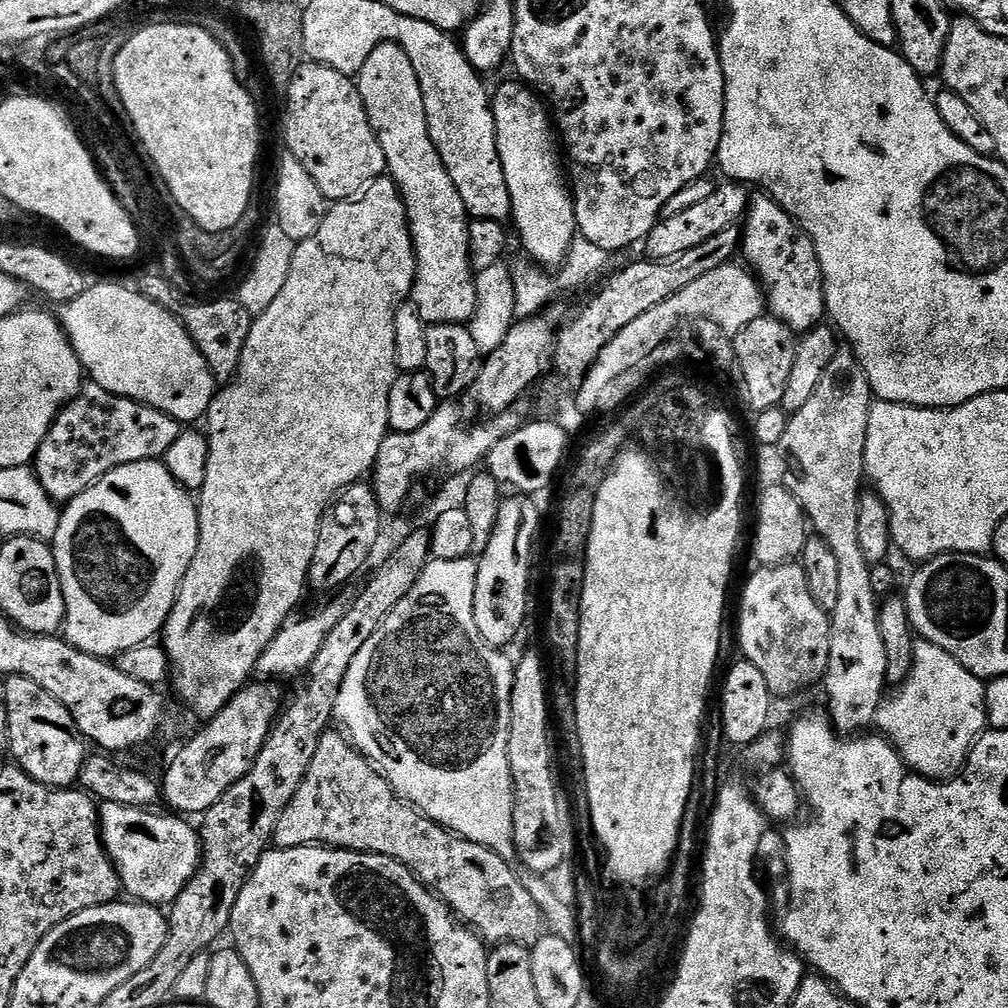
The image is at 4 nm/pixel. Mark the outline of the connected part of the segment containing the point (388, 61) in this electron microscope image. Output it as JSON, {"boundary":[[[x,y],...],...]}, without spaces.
{"boundary":[[[380,44],[372,53],[370,58],[366,58],[366,62],[362,66],[362,70],[358,73],[358,87],[360,97],[366,106],[366,114],[372,118],[372,128],[376,131],[378,142],[382,146],[382,150],[386,154],[386,162],[388,163],[386,172],[391,176],[393,182],[400,188],[400,197],[406,206],[406,214],[408,215],[408,229],[412,235],[412,245],[416,251],[416,280],[412,283],[412,295],[410,302],[416,307],[416,312],[423,318],[425,325],[434,324],[462,324],[467,325],[472,319],[472,315],[477,310],[476,303],[476,282],[472,270],[472,263],[468,257],[468,226],[470,217],[466,206],[462,202],[462,194],[458,194],[458,186],[454,186],[454,182],[450,178],[450,174],[446,170],[446,166],[442,162],[442,158],[438,154],[438,150],[434,146],[434,142],[430,138],[430,130],[426,122],[426,106],[422,98],[422,86],[418,86],[418,74],[414,74],[414,66],[410,62],[410,58],[406,58],[406,50],[402,50],[397,44]]]}

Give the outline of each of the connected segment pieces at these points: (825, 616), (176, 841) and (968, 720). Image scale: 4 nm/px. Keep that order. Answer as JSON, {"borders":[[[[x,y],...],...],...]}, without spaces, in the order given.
{"borders":[[[[789,562],[786,564],[769,564],[760,566],[755,569],[757,572],[749,578],[744,584],[744,593],[740,596],[740,648],[743,659],[750,661],[754,666],[758,666],[758,670],[762,674],[762,678],[766,678],[766,686],[770,690],[770,694],[774,698],[780,696],[796,696],[799,692],[807,690],[811,684],[819,685],[823,681],[828,663],[830,662],[830,634],[832,633],[832,621],[829,613],[822,610],[822,606],[818,606],[818,602],[814,602],[814,594],[810,594],[810,582],[806,582],[806,574],[799,563]]],[[[101,803],[100,837],[120,876],[120,886],[133,901],[157,906],[171,905],[200,868],[200,833],[176,814],[159,816],[147,807],[131,808]]],[[[917,639],[914,643],[912,669],[907,680],[899,685],[896,697],[885,699],[876,715],[875,727],[890,741],[905,765],[915,775],[933,782],[944,782],[957,775],[968,761],[969,752],[980,739],[988,723],[988,712],[984,709],[985,681],[966,670],[946,650],[930,642]]]]}

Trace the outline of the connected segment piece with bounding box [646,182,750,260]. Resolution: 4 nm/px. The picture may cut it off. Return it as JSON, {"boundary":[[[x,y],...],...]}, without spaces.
{"boundary":[[[724,182],[717,192],[694,201],[689,208],[684,208],[681,212],[674,213],[673,216],[665,215],[657,220],[646,241],[647,255],[654,260],[665,260],[674,254],[682,254],[694,246],[702,246],[706,238],[714,238],[714,234],[739,225],[748,209],[749,199],[750,192],[745,185],[739,182]]]}

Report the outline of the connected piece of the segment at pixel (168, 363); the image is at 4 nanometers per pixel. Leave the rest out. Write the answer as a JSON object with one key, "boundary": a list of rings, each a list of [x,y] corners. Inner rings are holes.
{"boundary":[[[91,285],[78,298],[59,305],[60,327],[78,354],[80,365],[91,383],[115,396],[149,404],[184,426],[191,425],[191,420],[203,421],[218,391],[206,358],[202,358],[190,334],[172,315],[132,288]]]}

